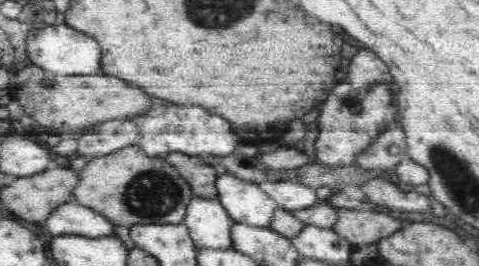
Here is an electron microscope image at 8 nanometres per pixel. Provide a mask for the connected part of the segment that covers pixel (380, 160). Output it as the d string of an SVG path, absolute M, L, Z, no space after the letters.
M387 129L360 153L357 159L358 166L366 170L392 169L403 162L404 151L407 151L405 135L402 129Z

